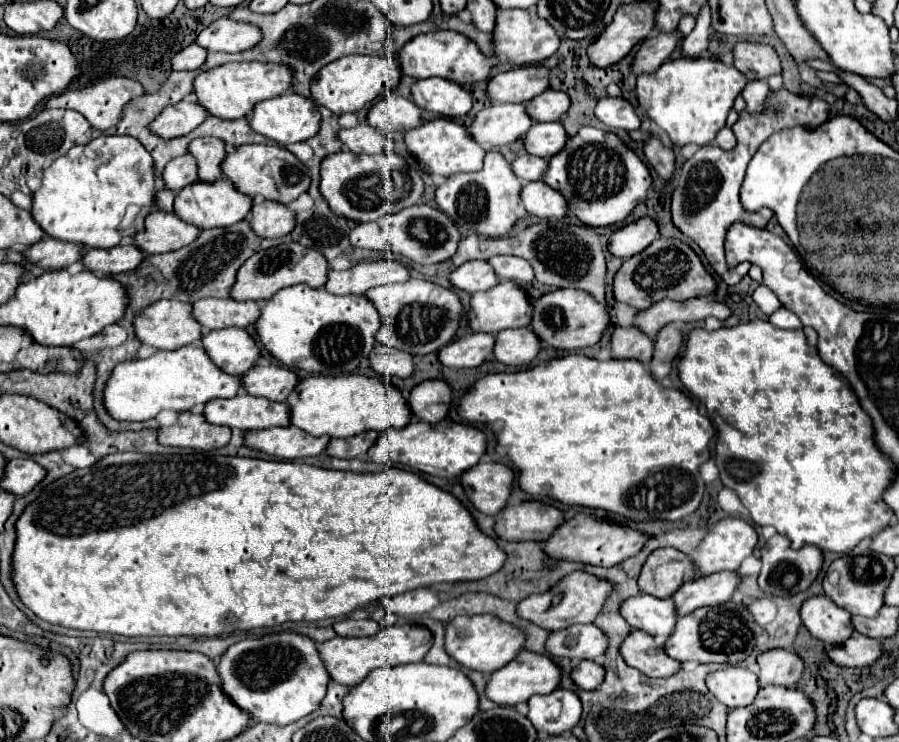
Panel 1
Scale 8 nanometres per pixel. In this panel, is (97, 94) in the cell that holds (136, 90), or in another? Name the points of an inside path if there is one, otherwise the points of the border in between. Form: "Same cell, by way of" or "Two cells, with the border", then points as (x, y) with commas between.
Same cell, by way of (119, 83)

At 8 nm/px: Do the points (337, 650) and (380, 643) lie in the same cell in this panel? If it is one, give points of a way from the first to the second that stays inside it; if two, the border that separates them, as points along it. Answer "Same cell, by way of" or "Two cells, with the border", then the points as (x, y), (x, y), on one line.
Same cell, by way of (346, 657)

